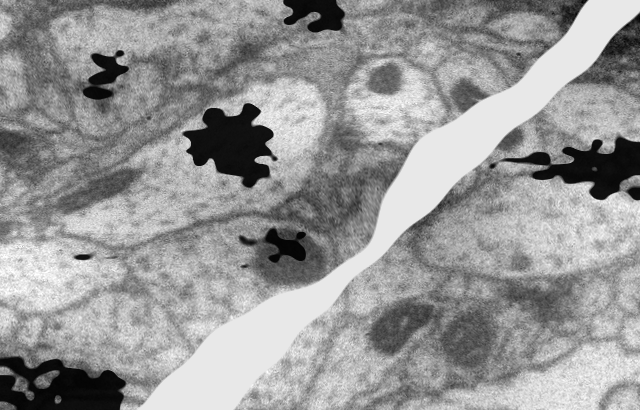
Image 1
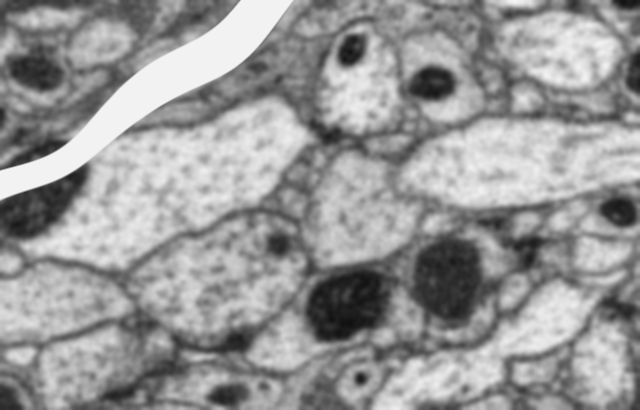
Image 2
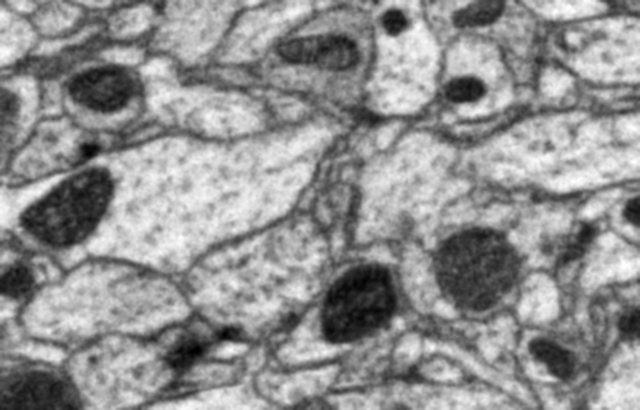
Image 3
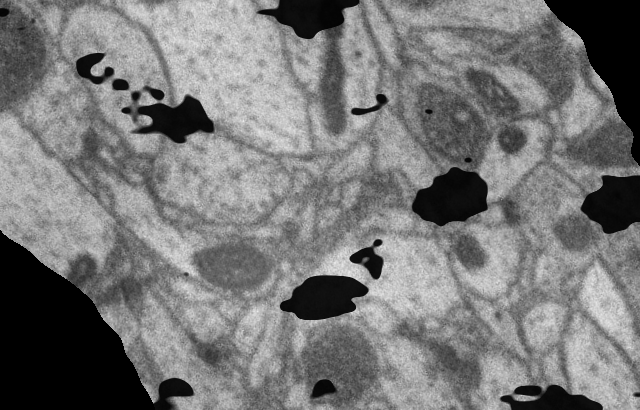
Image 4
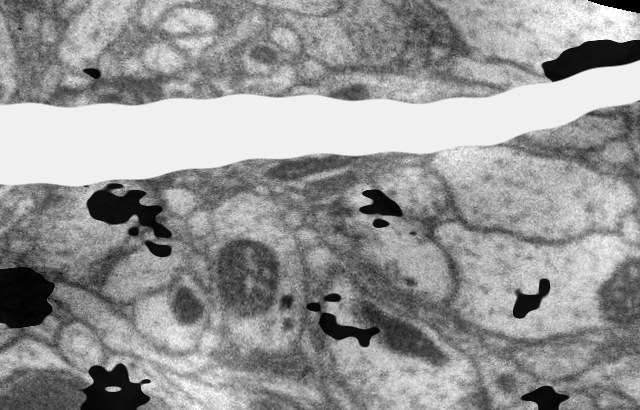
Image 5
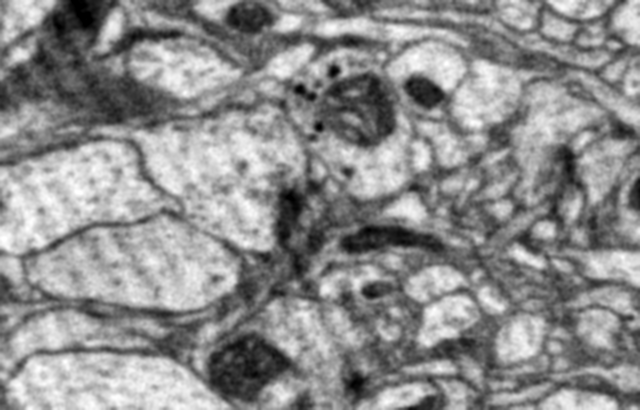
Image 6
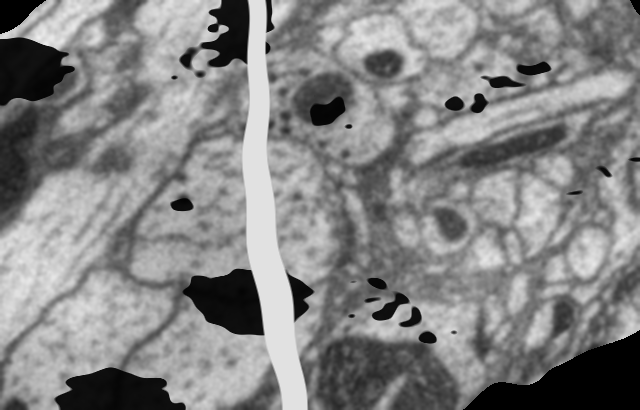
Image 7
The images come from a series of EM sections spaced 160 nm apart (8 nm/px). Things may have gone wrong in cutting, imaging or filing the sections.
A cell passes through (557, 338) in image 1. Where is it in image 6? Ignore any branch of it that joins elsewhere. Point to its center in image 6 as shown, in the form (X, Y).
(431, 281)

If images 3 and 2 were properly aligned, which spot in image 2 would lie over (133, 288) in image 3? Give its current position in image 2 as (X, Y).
(87, 291)

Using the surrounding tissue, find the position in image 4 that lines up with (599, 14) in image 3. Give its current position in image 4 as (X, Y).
(614, 327)

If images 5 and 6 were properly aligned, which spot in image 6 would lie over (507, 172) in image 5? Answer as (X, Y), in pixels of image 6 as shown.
(130, 279)

